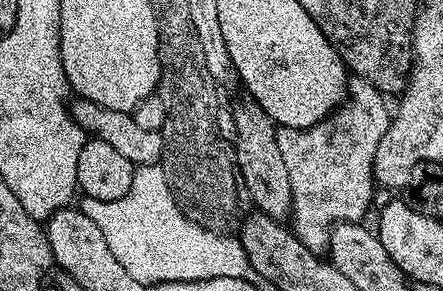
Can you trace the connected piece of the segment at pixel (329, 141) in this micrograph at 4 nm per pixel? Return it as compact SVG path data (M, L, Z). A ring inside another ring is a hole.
M353 76L344 104L333 109L323 121L305 129L276 130L278 151L282 151L292 188L290 228L311 253L320 255L327 250L332 229L341 221L365 220L372 205L374 155L382 135L388 133L390 105L388 109L384 101L385 94L379 89L366 83L366 79Z

